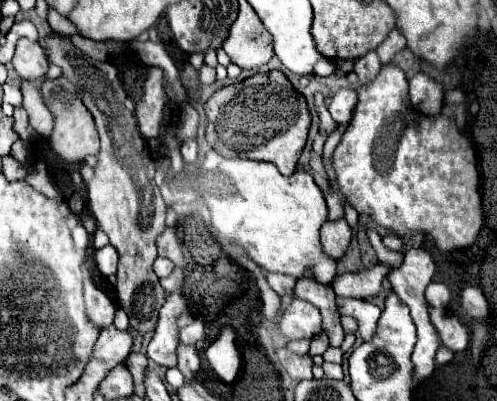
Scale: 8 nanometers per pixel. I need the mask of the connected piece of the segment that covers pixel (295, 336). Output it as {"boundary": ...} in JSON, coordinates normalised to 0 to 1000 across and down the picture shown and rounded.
{"boundary":[[[590,748],[573,773],[561,778],[553,823],[573,843],[573,853],[618,843],[630,848],[650,833],[646,778],[618,748]]]}

